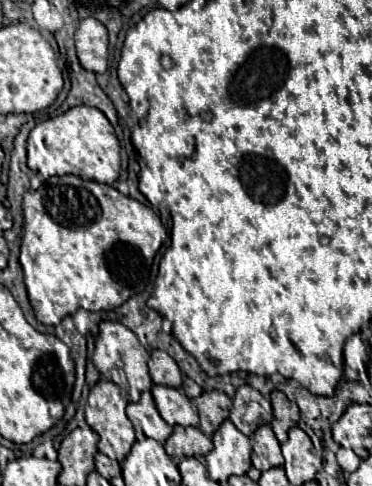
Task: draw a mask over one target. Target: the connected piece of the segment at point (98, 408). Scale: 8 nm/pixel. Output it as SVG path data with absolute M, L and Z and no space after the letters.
M100 379L88 395L88 405L86 405L86 423L100 435L98 441L98 451L108 455L110 459L116 459L118 463L122 463L134 443L134 427L130 423L130 419L126 417L124 409L126 409L128 401L122 395L120 387L108 379Z

